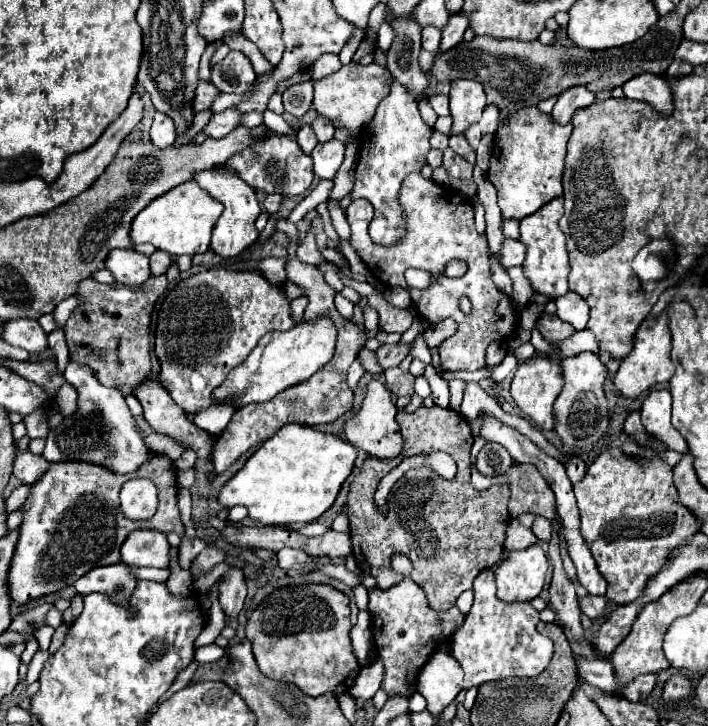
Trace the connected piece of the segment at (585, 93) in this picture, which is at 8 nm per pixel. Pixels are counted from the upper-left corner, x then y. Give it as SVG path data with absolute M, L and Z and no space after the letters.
M575 85L567 91L563 91L551 111L551 117L561 123L561 125L567 125L571 121L571 115L573 111L581 109L581 107L587 107L595 101L595 95L585 87L585 85Z

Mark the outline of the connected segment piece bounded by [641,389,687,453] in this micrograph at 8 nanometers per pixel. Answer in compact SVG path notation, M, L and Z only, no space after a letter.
M667 389L651 391L641 407L643 427L653 433L669 449L687 453L687 443L681 433L671 425L671 393Z

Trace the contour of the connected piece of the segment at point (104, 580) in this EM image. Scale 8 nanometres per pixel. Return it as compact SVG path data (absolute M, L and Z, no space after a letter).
M121 563L107 565L107 567L95 567L93 571L85 573L75 581L75 589L79 595L87 595L93 591L101 591L111 595L111 599L121 601L127 605L131 587L135 587L137 579L129 573L129 569Z

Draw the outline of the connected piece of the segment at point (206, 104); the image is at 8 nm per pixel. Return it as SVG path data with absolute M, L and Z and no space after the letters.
M199 81L199 87L195 91L195 111L203 111L203 109L211 109L215 97L219 95L221 91L213 87L213 83L207 83L207 81Z

